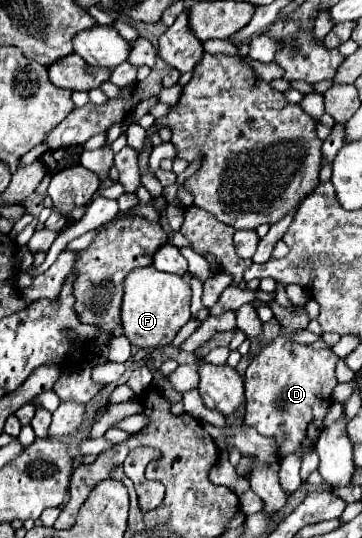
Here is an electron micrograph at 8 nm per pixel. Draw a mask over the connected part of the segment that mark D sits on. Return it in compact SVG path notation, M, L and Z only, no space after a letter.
M286 335L276 337L246 369L246 423L258 433L274 437L282 455L292 451L304 455L324 429L322 421L332 405L332 389L338 383L334 375L336 361L338 357L330 349L316 351L308 345L292 343Z

